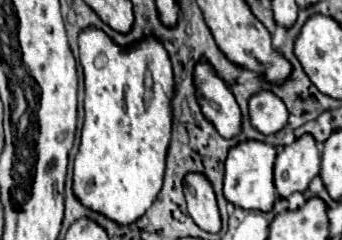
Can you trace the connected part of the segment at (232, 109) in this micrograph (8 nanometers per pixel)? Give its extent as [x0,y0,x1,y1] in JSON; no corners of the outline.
[194,64,242,140]

